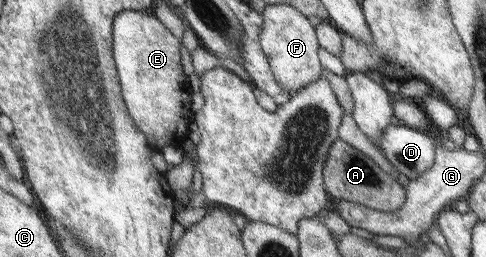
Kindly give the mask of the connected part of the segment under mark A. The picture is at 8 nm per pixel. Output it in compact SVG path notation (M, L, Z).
M336 139L330 158L325 163L325 183L335 201L349 201L385 213L395 213L406 201L406 188L379 168L371 158L341 139Z

